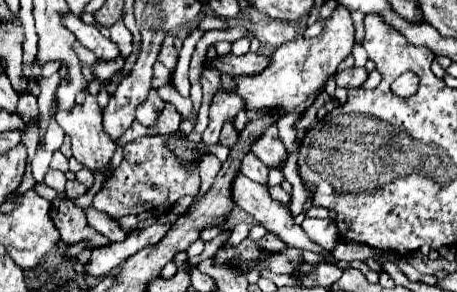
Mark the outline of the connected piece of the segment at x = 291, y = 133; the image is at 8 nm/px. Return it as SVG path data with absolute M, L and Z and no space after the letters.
M324 85L316 91L316 93L312 93L302 105L298 105L294 111L290 111L290 113L286 113L284 117L280 117L278 119L278 123L276 123L276 127L278 127L278 133L280 133L280 139L282 139L282 143L286 145L286 149L288 149L288 153L292 151L292 145L294 145L294 137L296 137L296 129L294 129L294 123L298 121L298 117L316 101L316 97L320 95L324 91Z

